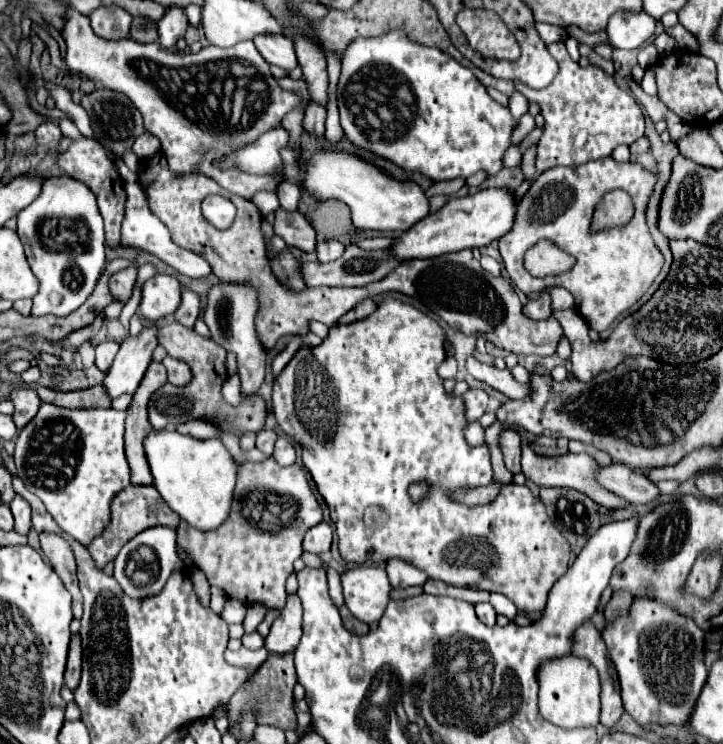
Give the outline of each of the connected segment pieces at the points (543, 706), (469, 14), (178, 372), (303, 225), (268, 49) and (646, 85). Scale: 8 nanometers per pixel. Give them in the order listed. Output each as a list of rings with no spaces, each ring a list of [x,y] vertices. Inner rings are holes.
[[[572,654],[542,662],[538,668],[538,708],[544,720],[560,728],[596,726],[600,716],[600,680],[596,668]]]
[[[468,8],[456,16],[456,24],[466,34],[470,46],[488,58],[516,60],[520,46],[514,34],[506,28],[502,18],[484,8]]]
[[[166,356],[166,358],[162,360],[162,364],[164,364],[166,370],[168,370],[168,382],[170,382],[170,384],[176,384],[176,386],[188,384],[188,380],[190,380],[192,374],[190,374],[186,362],[180,362],[180,360],[172,358],[172,356]]]
[[[278,208],[274,220],[274,234],[284,238],[288,246],[300,248],[304,252],[314,252],[316,248],[316,234],[310,222],[300,212],[288,212]]]
[[[282,34],[278,36],[260,36],[254,40],[258,52],[268,64],[276,64],[286,72],[292,72],[296,68],[296,54],[294,54],[294,44],[288,42]]]
[[[654,65],[645,70],[645,75],[641,81],[641,87],[647,94],[657,96],[657,85],[654,78]]]

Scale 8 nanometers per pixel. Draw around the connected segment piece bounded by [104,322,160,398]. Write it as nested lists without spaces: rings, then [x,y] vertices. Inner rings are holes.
[[[160,322],[148,324],[138,336],[128,336],[120,344],[120,352],[104,378],[104,386],[112,398],[126,392],[136,392],[146,368],[152,362],[152,352],[158,346]]]

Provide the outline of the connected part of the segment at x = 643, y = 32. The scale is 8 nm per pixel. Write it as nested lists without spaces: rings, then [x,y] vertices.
[[[614,14],[608,20],[606,34],[612,48],[632,50],[640,48],[656,28],[656,20],[648,18],[648,14]]]

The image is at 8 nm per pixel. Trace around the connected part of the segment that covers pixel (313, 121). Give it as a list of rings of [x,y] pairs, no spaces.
[[[310,102],[308,108],[306,108],[304,122],[302,122],[304,130],[308,134],[314,134],[314,136],[322,138],[324,136],[324,120],[326,120],[326,110],[322,106],[316,106],[314,102]]]

